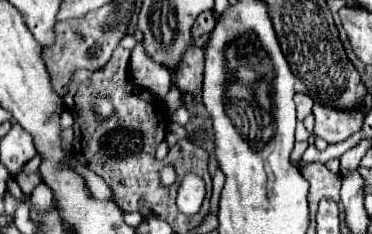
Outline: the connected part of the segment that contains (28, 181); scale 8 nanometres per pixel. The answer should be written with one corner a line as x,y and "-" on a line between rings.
34,156
34,160
30,160
30,164
26,164
22,174
16,176
16,182
18,182
18,186
22,188
22,192
26,196
32,194
32,190
42,182
42,176
40,176
40,156

